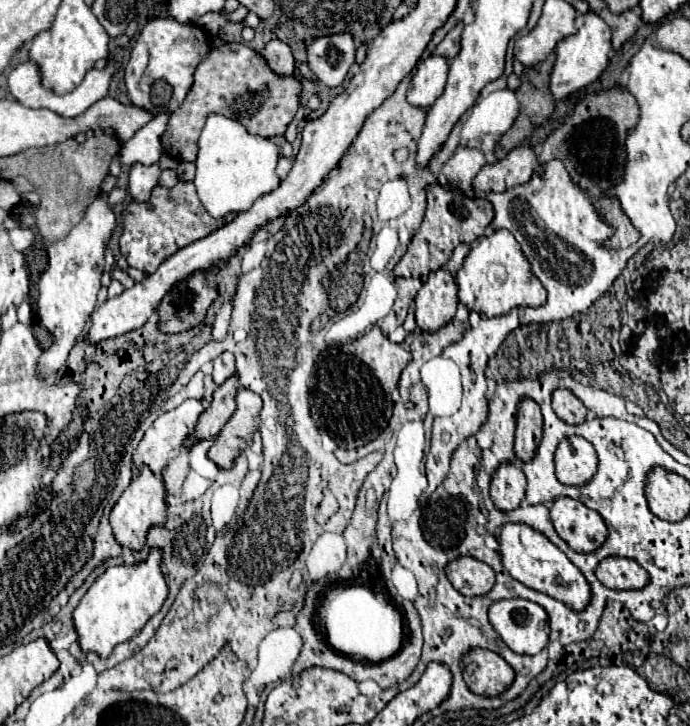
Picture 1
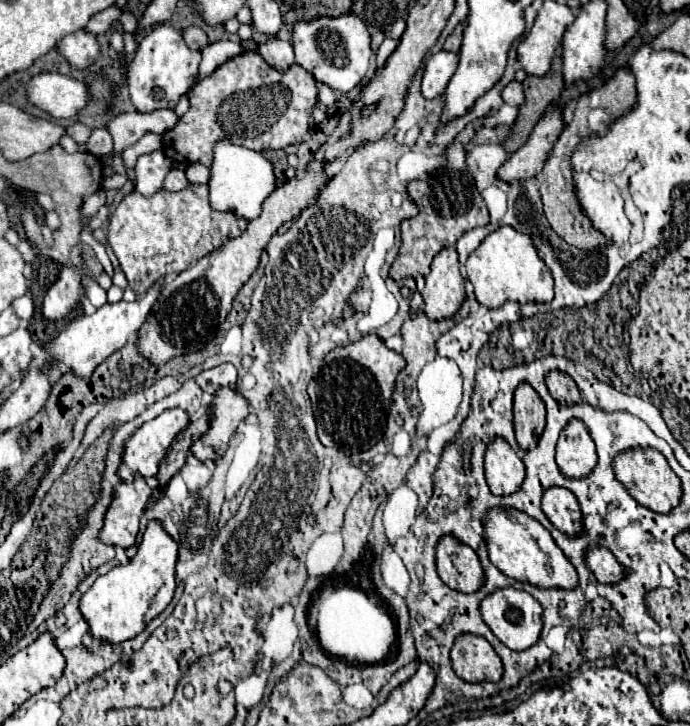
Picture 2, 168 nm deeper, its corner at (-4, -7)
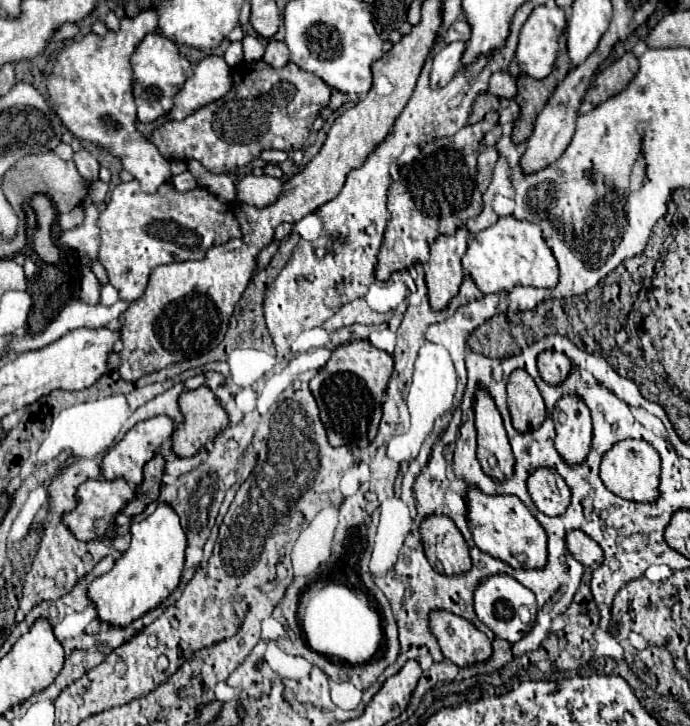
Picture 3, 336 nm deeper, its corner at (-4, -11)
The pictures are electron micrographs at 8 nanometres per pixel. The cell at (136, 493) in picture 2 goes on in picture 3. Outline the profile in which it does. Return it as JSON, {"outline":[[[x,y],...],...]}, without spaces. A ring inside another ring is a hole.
{"outline":[[[97,478],[97,480],[87,480],[79,486],[79,506],[71,512],[65,514],[63,520],[65,524],[73,530],[77,540],[83,542],[91,542],[97,538],[115,538],[115,518],[117,514],[133,500],[135,490],[129,486],[129,482],[125,478],[117,478],[113,482],[105,480],[105,478]]]}

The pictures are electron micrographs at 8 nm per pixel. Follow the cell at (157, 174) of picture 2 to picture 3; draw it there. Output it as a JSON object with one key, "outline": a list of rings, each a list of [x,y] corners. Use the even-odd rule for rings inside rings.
{"outline":[[[149,8],[135,18],[123,18],[121,30],[107,32],[105,38],[87,34],[83,40],[73,42],[57,56],[53,72],[47,80],[49,100],[55,106],[63,126],[79,140],[89,140],[119,156],[123,168],[135,176],[135,180],[141,184],[141,190],[147,194],[157,192],[157,188],[171,178],[171,168],[169,160],[165,160],[157,148],[135,130],[135,102],[129,58],[145,34],[157,30],[157,20],[157,8]]]}

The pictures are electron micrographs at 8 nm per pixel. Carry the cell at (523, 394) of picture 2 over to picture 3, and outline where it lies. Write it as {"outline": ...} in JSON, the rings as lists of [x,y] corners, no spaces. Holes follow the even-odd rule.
{"outline":[[[515,370],[507,382],[507,394],[513,428],[523,434],[537,430],[547,418],[547,410],[533,378],[525,370]]]}

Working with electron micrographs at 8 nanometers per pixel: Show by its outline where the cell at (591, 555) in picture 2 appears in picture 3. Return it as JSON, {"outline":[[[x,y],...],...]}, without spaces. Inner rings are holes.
{"outline":[[[573,530],[573,532],[567,534],[565,540],[567,540],[567,550],[571,552],[571,556],[577,562],[581,562],[583,566],[595,570],[595,568],[599,568],[603,564],[603,550],[601,550],[601,546],[595,540],[591,540],[585,532]]]}

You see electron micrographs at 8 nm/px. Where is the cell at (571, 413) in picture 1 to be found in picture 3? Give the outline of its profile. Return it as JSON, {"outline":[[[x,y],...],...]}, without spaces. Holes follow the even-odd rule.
{"outline":[[[543,352],[537,358],[537,368],[541,378],[551,384],[551,386],[559,386],[571,372],[571,360],[561,354],[561,352]]]}

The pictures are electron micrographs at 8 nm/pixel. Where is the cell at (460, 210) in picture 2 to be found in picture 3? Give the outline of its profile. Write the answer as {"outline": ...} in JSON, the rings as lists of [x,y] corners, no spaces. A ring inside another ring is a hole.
{"outline":[[[487,112],[477,124],[461,128],[451,138],[435,140],[421,150],[415,164],[409,164],[401,172],[401,180],[389,188],[389,212],[391,220],[385,230],[385,240],[379,252],[375,268],[377,280],[389,280],[391,274],[407,270],[409,266],[429,262],[429,246],[439,236],[451,236],[463,228],[471,218],[477,218],[483,210],[481,192],[475,182],[479,140],[499,120],[497,112]]]}

